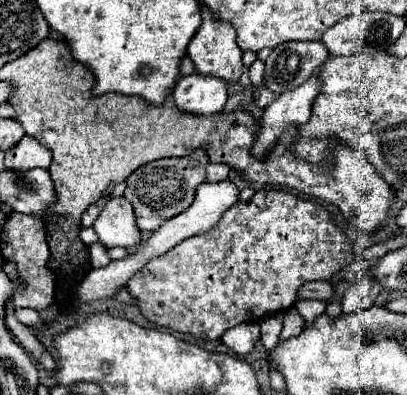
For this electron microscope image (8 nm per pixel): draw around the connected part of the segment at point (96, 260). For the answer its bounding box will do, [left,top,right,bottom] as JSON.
[89,243,111,269]

